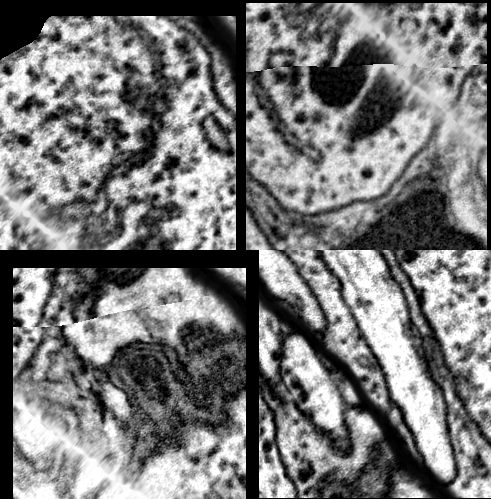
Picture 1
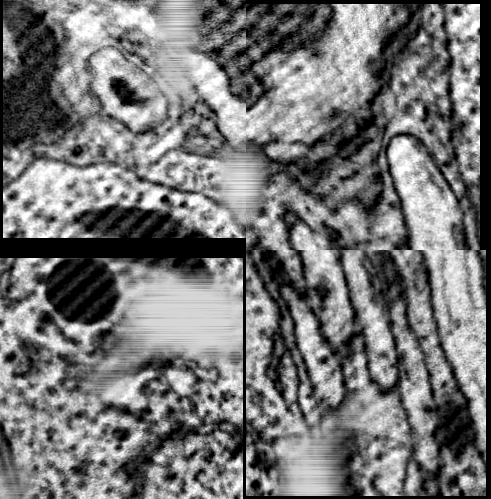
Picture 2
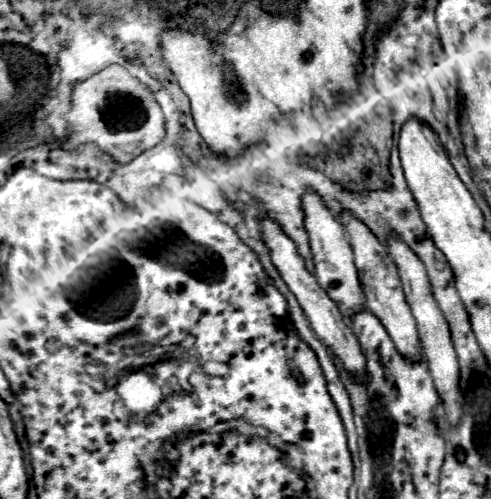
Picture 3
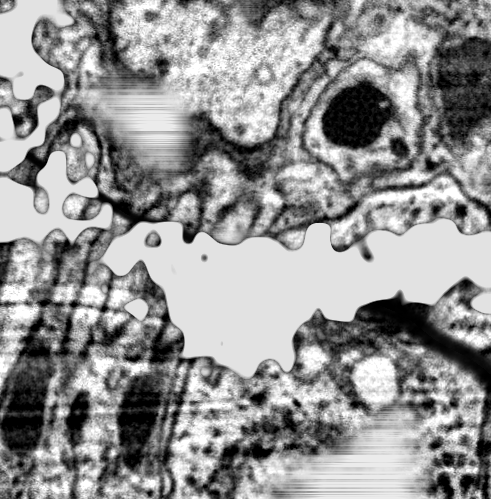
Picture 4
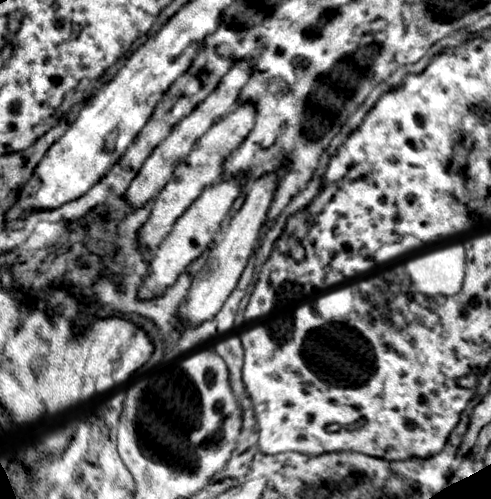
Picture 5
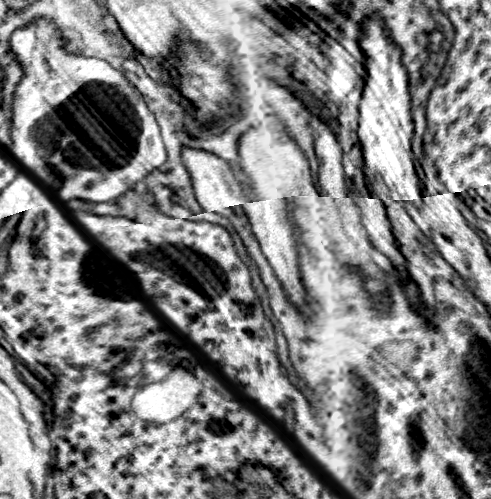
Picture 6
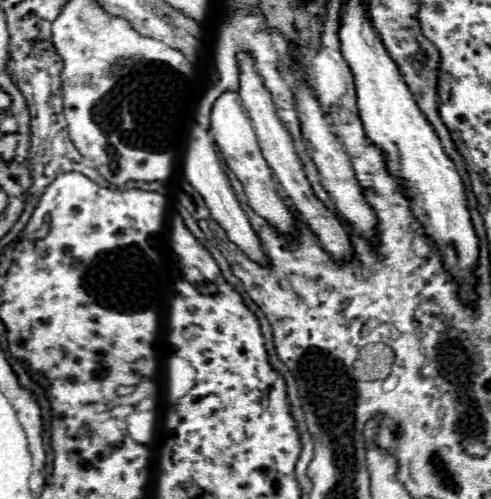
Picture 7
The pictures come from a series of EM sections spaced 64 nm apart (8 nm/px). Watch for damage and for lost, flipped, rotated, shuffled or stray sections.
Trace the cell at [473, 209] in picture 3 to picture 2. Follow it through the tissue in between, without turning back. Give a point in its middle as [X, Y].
[466, 328]

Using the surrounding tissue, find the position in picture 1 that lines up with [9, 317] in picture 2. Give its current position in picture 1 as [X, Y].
[266, 110]

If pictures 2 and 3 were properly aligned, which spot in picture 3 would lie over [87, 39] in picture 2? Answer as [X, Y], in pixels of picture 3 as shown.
[91, 68]

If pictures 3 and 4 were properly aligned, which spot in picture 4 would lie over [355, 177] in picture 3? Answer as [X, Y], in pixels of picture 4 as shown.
[141, 187]

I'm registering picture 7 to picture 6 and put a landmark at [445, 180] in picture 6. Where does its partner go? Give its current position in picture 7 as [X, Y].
[490, 178]

